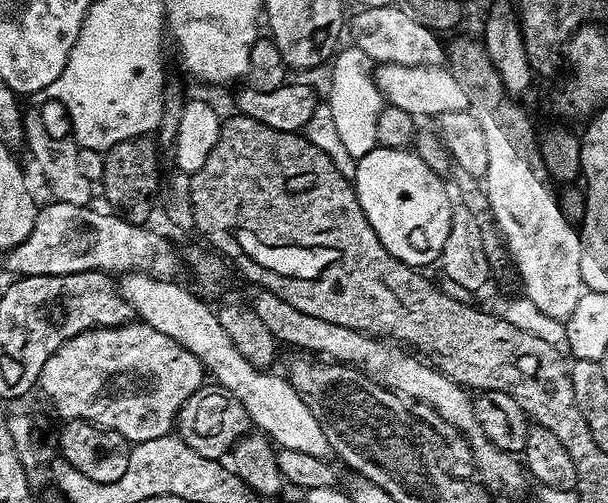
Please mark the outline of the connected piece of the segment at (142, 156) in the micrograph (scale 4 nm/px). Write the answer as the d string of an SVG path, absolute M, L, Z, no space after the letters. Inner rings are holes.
M140 136L109 147L104 154L100 189L111 212L127 223L145 226L154 209L160 187L160 169L156 166L158 152L151 136Z

